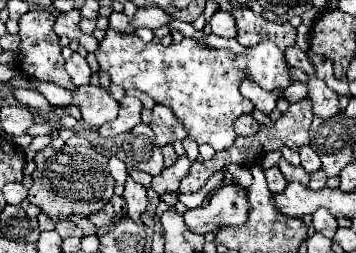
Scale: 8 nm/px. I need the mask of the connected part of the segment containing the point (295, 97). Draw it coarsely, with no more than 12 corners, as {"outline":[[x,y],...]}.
{"outline":[[293,80],[283,90],[287,102],[307,96],[307,84]]}

